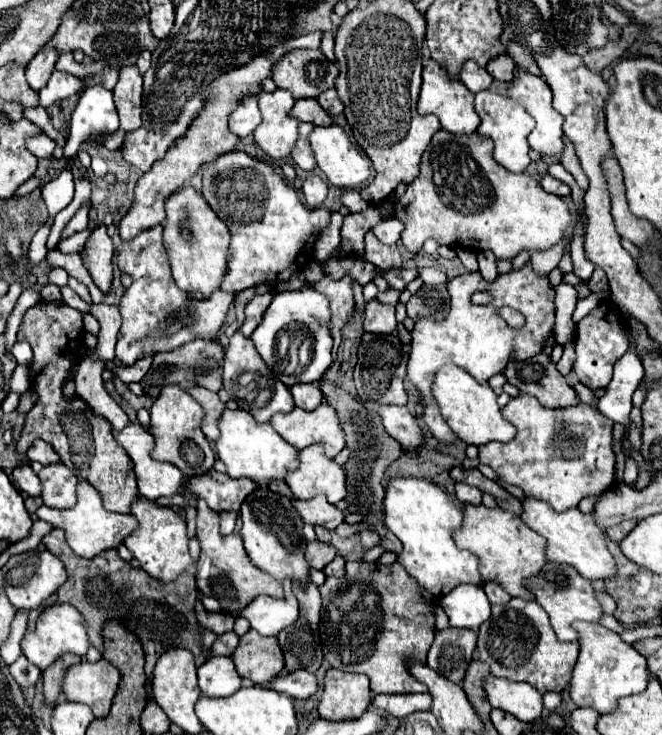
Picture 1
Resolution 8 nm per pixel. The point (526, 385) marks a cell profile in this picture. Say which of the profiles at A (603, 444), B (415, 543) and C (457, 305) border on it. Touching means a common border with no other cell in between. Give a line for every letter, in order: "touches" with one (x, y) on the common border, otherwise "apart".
A: touches (547, 406)
B: apart
C: touches (528, 358)

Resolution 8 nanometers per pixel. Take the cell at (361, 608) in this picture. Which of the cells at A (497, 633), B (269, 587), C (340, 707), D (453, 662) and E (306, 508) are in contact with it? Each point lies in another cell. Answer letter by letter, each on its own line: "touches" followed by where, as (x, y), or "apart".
A: apart
B: apart
C: touches (357, 673)
D: touches (430, 645)
E: apart

